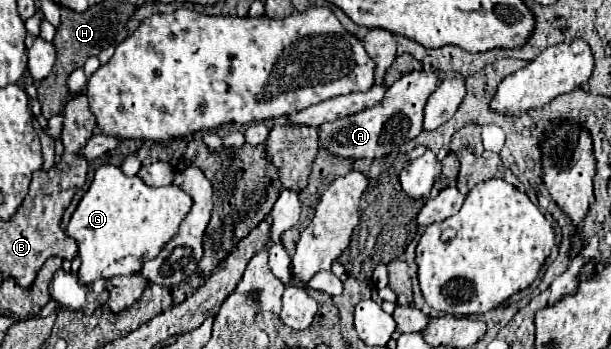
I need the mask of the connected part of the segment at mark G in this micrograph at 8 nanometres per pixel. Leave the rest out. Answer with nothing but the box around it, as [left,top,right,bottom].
[67,165,193,285]

